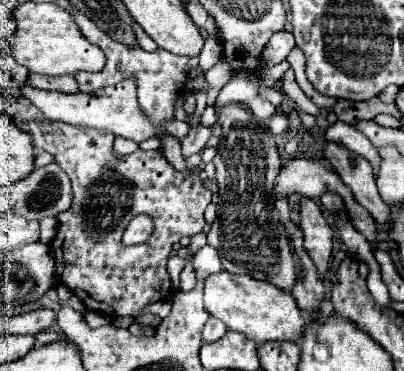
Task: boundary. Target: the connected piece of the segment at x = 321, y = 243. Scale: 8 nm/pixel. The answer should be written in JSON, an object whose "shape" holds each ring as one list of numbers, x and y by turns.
{"shape":[[307,197,301,199,299,217,301,217,301,231,303,231,303,247,307,247,307,253,311,255,317,273,323,279,333,251,333,231,313,199]]}

